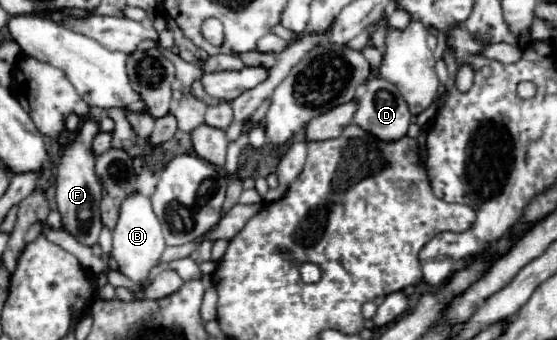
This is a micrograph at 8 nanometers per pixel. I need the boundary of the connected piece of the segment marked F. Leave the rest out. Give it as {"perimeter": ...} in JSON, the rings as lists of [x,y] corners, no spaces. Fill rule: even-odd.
{"perimeter":[[[85,121],[75,137],[75,141],[65,149],[59,171],[57,171],[57,211],[61,215],[61,225],[83,245],[97,245],[99,233],[103,229],[99,217],[99,201],[101,201],[101,183],[95,175],[95,157],[91,155],[91,141],[99,133],[97,123]]]}

